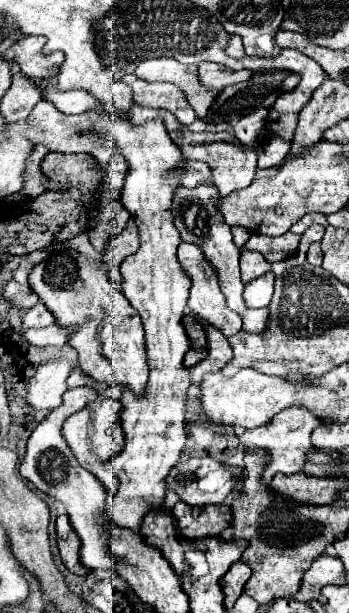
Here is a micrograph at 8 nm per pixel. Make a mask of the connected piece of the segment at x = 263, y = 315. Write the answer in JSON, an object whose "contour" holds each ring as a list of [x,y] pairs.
{"contour":[[[209,182],[199,186],[199,188],[193,188],[193,190],[181,186],[181,190],[177,192],[177,200],[173,200],[175,226],[181,232],[183,242],[191,242],[191,244],[199,246],[203,250],[205,260],[217,270],[221,292],[225,294],[229,308],[241,314],[243,330],[261,334],[269,324],[271,310],[269,308],[261,308],[261,310],[247,310],[245,308],[245,302],[243,302],[243,280],[241,280],[241,272],[239,272],[239,248],[233,244],[231,228],[225,224],[225,220],[221,218],[221,212],[217,210],[217,200],[219,200],[217,188],[213,184],[209,184]]]}

